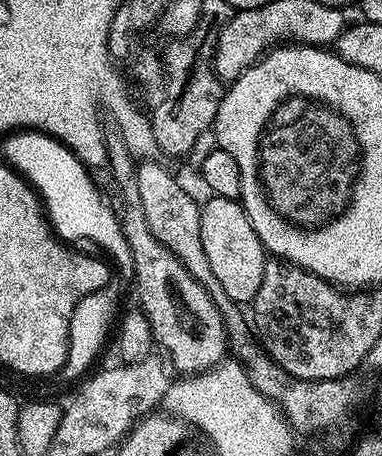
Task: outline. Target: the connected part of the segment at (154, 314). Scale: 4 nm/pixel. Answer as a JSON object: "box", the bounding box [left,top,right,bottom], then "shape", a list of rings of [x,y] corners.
{"box":[104,132,230,376],"shape":[[[119,132],[105,133],[104,147],[108,150],[106,166],[112,171],[113,179],[121,190],[123,209],[118,214],[120,227],[134,256],[134,281],[136,294],[140,297],[138,306],[146,320],[150,320],[153,343],[164,349],[160,349],[163,357],[180,376],[201,374],[203,370],[220,365],[230,350],[228,331],[224,328],[220,309],[208,295],[208,289],[194,280],[178,256],[174,256],[174,252],[170,252],[170,248],[163,246],[150,232],[150,224],[146,224],[146,211],[142,208],[142,196],[138,192],[138,162],[130,152],[124,135]]]}

